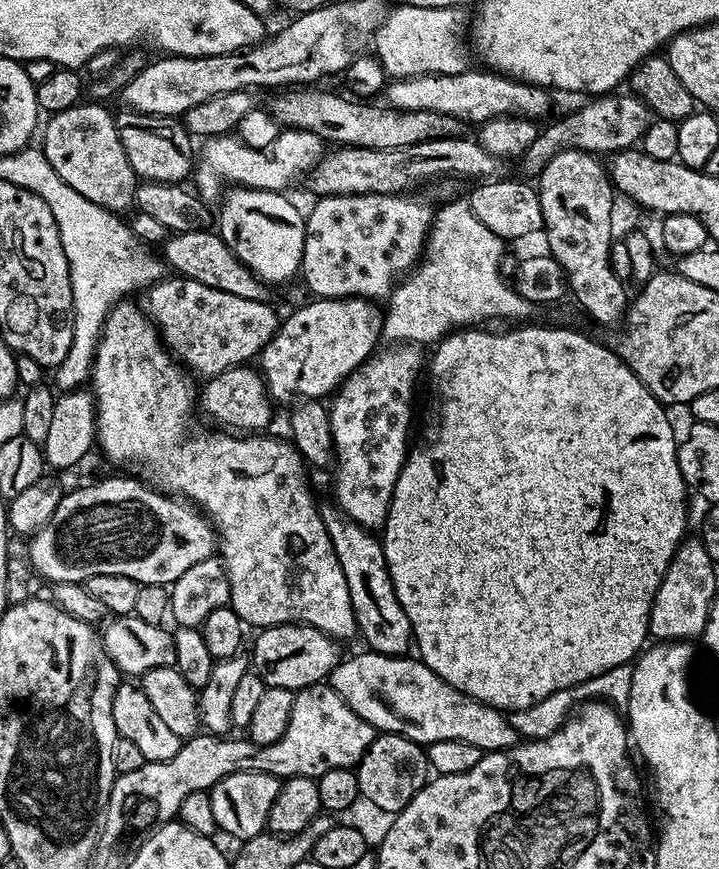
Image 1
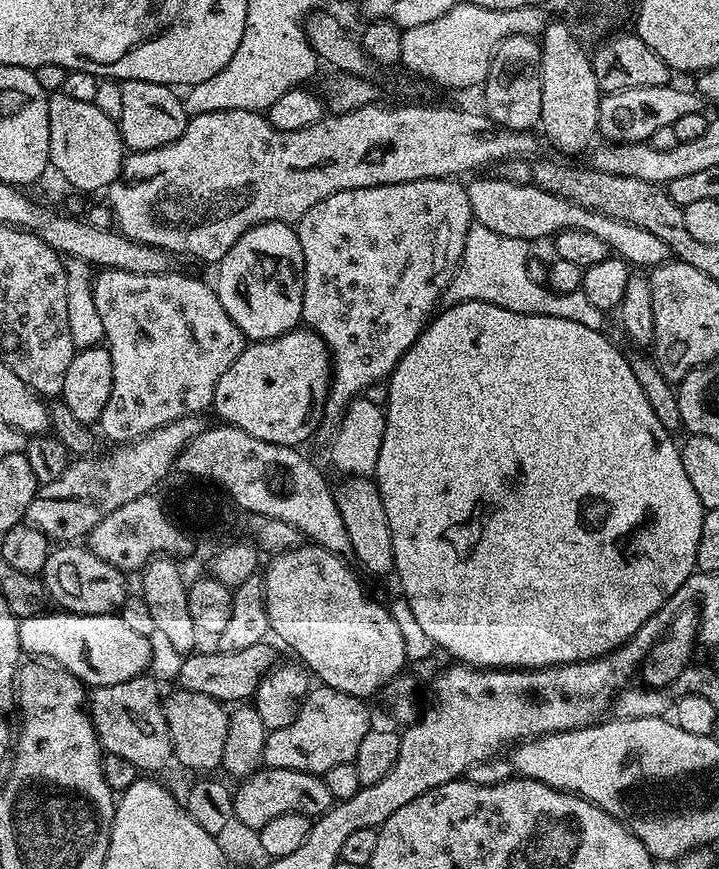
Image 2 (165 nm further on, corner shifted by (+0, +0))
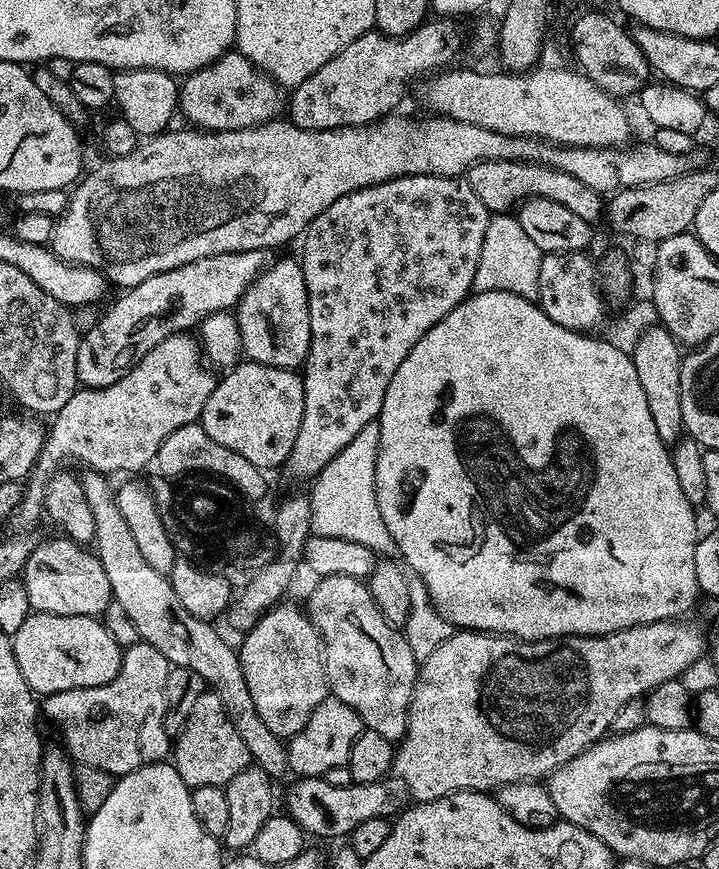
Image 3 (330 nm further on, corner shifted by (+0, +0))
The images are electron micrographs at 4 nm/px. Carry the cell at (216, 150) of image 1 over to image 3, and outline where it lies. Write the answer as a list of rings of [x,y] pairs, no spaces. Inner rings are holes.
[[[389,114],[382,120],[375,120],[373,124],[362,126],[349,126],[348,128],[331,128],[330,130],[302,130],[284,118],[268,120],[258,126],[250,126],[242,130],[222,130],[221,132],[206,132],[203,130],[187,130],[188,132],[172,132],[165,130],[158,136],[145,139],[132,153],[125,156],[113,156],[105,159],[105,164],[100,164],[92,173],[85,175],[71,189],[68,205],[63,214],[55,217],[52,230],[50,247],[52,253],[71,264],[85,264],[88,268],[96,268],[104,273],[105,281],[109,285],[117,284],[117,289],[127,290],[138,286],[138,282],[146,282],[146,278],[154,278],[154,274],[162,274],[166,270],[174,270],[178,266],[186,266],[198,262],[198,258],[210,258],[210,254],[226,254],[227,252],[245,252],[246,250],[258,250],[259,248],[279,249],[279,244],[288,244],[292,239],[299,237],[309,222],[330,202],[338,202],[346,194],[354,190],[369,188],[375,184],[385,184],[388,180],[395,180],[398,176],[455,176],[463,177],[475,164],[483,160],[528,160],[531,164],[545,164],[558,170],[566,170],[566,174],[574,174],[574,178],[586,182],[590,190],[601,194],[619,192],[621,187],[641,188],[643,184],[657,184],[666,182],[675,176],[681,176],[689,171],[690,165],[696,166],[701,163],[699,151],[693,150],[687,156],[670,154],[666,150],[658,150],[658,146],[651,142],[645,144],[633,143],[631,146],[619,148],[565,148],[549,144],[547,140],[539,140],[537,136],[511,136],[510,134],[498,134],[494,130],[482,130],[482,126],[474,126],[466,122],[458,122],[447,118],[428,118],[432,120],[411,120],[408,116],[401,114]]]

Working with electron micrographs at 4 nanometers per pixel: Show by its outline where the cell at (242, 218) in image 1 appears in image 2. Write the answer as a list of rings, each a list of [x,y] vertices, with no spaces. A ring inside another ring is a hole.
[[[271,220],[265,224],[255,224],[223,258],[218,261],[220,273],[216,276],[214,291],[218,302],[222,302],[222,310],[230,314],[234,326],[244,335],[245,341],[273,340],[282,334],[291,332],[301,323],[302,294],[304,293],[304,255],[302,242],[298,238],[295,227],[283,220]]]

